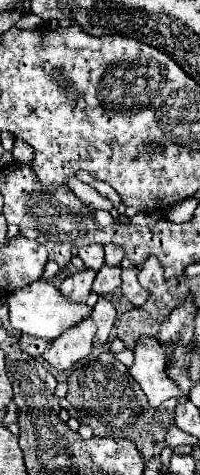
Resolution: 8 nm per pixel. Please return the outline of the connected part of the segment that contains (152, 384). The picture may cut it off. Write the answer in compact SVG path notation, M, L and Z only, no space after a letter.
M155 338L137 340L133 354L135 360L129 366L129 374L139 382L151 406L159 406L167 398L179 396L179 388L165 374L165 350Z

